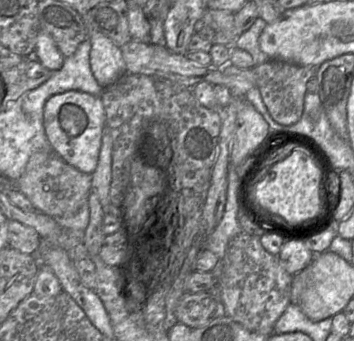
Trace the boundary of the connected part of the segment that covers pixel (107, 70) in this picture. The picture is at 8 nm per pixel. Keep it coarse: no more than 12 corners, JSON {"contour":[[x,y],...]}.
{"contour":[[86,26],[90,67],[107,88],[126,74],[119,47]]}

